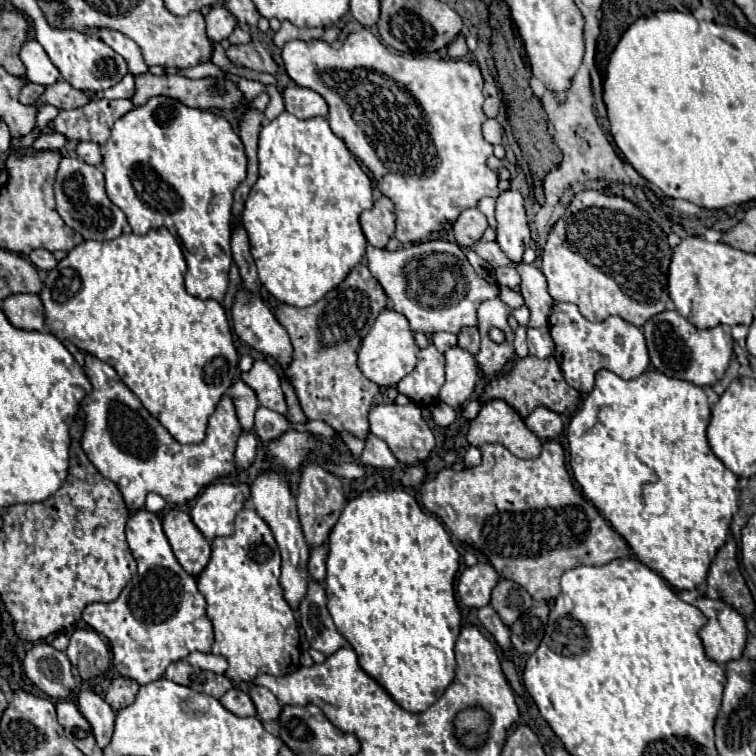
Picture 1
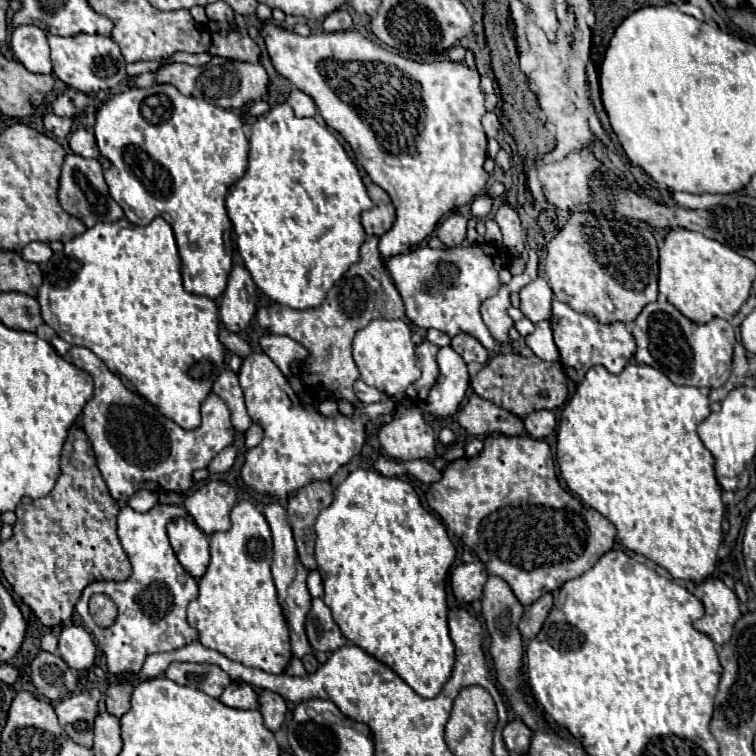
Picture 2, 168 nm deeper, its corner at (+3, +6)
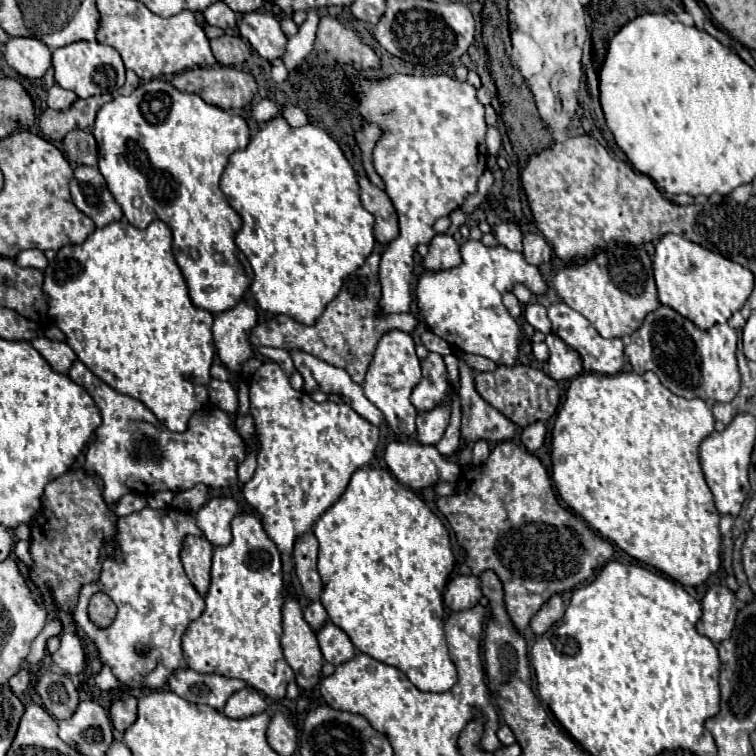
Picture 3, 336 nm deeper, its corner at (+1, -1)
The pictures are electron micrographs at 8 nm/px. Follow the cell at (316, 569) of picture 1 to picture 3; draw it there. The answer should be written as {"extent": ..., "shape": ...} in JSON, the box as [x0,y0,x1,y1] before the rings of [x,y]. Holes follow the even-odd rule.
{"extent":[304,601,328,631],"shape":[[[310,601],[308,607],[306,607],[306,611],[304,611],[304,619],[310,623],[310,627],[312,627],[314,631],[320,629],[320,625],[328,619],[324,605],[322,605],[320,601]]]}

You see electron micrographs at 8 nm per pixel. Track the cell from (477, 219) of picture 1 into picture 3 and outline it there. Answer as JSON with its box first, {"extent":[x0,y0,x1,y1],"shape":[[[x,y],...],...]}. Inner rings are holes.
{"extent":[424,233,462,269],"shape":[[[440,233],[430,243],[430,253],[424,257],[424,267],[426,269],[452,269],[460,265],[460,261],[462,261],[460,243],[452,235]]]}

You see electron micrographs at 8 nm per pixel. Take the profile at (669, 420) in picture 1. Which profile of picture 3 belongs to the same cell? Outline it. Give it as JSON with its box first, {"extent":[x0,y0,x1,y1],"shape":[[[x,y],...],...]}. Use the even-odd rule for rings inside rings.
{"extent":[552,373,720,587],"shape":[[[656,373],[578,375],[552,429],[552,479],[560,497],[582,515],[604,539],[616,543],[630,557],[670,575],[684,587],[702,585],[720,567],[720,513],[706,485],[698,447],[714,431],[714,417],[706,401],[684,399],[668,391]]]}

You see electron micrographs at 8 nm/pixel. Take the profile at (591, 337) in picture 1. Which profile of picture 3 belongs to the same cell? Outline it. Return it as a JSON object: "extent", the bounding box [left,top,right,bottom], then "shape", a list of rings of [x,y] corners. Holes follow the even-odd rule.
{"extent":[548,303,624,375],"shape":[[[552,303],[548,307],[548,317],[552,321],[552,333],[558,335],[568,347],[580,353],[582,365],[586,373],[602,373],[602,375],[616,375],[624,367],[624,343],[622,339],[604,339],[600,333],[590,325],[586,317],[578,311],[570,309],[566,303]]]}

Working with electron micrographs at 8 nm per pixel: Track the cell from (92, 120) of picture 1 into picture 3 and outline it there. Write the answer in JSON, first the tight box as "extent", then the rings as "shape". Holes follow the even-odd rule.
{"extent":[48,85,78,111],"shape":[[[54,85],[48,91],[48,107],[56,109],[56,111],[66,111],[76,99],[78,99],[76,93],[72,93],[68,89],[62,89],[60,85]]]}

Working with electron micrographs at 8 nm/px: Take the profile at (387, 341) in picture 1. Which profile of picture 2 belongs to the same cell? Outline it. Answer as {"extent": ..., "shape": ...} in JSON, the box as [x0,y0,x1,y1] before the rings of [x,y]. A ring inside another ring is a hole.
{"extent":[354,320,420,402],"shape":[[[404,320],[370,322],[354,338],[354,362],[360,370],[360,378],[386,396],[394,396],[398,402],[406,400],[406,388],[420,378],[414,348],[416,346],[412,342],[412,332]]]}

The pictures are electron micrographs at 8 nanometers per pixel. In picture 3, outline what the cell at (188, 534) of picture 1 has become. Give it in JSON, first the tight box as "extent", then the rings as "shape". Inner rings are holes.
{"extent":[180,535,212,595],"shape":[[[186,535],[182,541],[180,559],[190,583],[198,589],[200,595],[206,595],[211,580],[212,543],[204,537]]]}

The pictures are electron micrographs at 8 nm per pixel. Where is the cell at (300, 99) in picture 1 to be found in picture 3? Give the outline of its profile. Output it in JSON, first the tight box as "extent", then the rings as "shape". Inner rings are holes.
{"extent":[282,105,308,127],"shape":[[[288,105],[288,107],[282,111],[282,115],[284,115],[284,119],[286,119],[292,127],[300,127],[300,125],[306,125],[306,123],[308,123],[306,113],[304,113],[300,107],[296,107],[296,105]]]}

